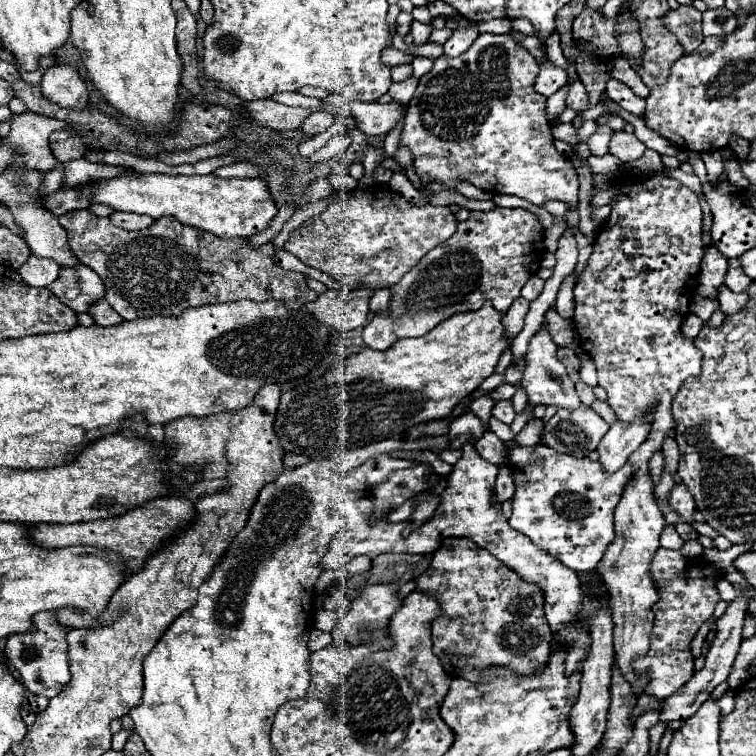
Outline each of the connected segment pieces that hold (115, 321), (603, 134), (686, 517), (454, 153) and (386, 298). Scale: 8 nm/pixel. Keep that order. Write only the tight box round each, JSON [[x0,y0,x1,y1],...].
[[90,299,124,327],[588,125,614,157],[668,485,694,525],[400,35,579,227],[370,291,390,313]]

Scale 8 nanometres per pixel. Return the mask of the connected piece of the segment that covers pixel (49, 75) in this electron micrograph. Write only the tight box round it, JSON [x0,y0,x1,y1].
[42,65,88,111]

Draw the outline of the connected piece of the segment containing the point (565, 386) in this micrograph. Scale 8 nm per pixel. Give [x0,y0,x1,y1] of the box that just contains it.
[520,327,584,409]

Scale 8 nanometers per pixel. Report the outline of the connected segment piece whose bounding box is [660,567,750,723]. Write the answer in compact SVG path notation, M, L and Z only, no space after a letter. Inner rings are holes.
M728 567L724 571L724 579L728 579L734 589L736 589L736 599L728 603L728 609L726 613L716 621L716 639L712 641L708 653L706 653L706 665L702 671L696 671L692 675L692 679L682 687L678 689L678 693L670 695L662 709L660 709L660 721L668 723L668 721L674 721L674 719L688 719L690 715L694 715L698 711L698 707L710 697L710 691L720 685L722 681L728 679L728 673L730 673L730 667L734 663L734 657L738 653L738 647L740 647L740 641L742 641L742 627L744 627L744 619L746 619L746 605L748 605L748 595L746 595L746 589L750 589L750 583L746 581L744 573L738 571L736 567Z

